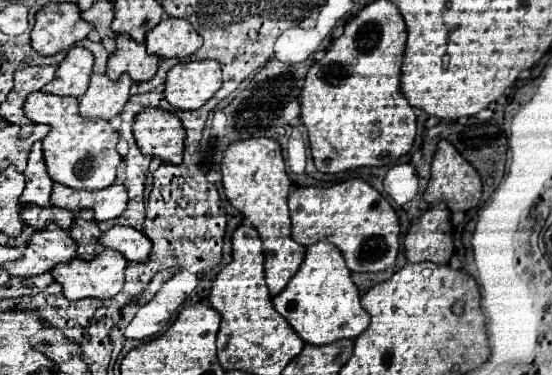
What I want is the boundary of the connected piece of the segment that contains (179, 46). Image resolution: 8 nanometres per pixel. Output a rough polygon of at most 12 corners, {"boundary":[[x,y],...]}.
{"boundary":[[183,18],[161,20],[145,38],[147,52],[187,58],[201,36]]}

